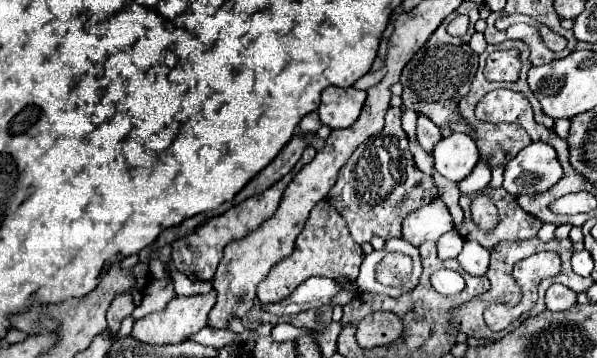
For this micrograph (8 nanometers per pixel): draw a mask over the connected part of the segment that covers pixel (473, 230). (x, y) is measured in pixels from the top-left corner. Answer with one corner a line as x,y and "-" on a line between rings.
486,188
484,192
490,192
494,198
494,204
498,206
502,214
502,222
496,226
494,232
482,232
474,222
470,222
470,202
472,195
461,195
460,208
464,212
464,224
458,230
458,234
464,240
476,240
484,248
494,248
500,240
528,240
534,238
542,226
542,222
530,214
526,214
518,202
516,196
508,194
504,188

